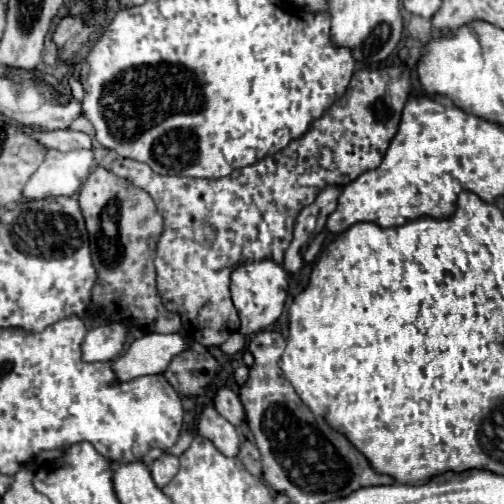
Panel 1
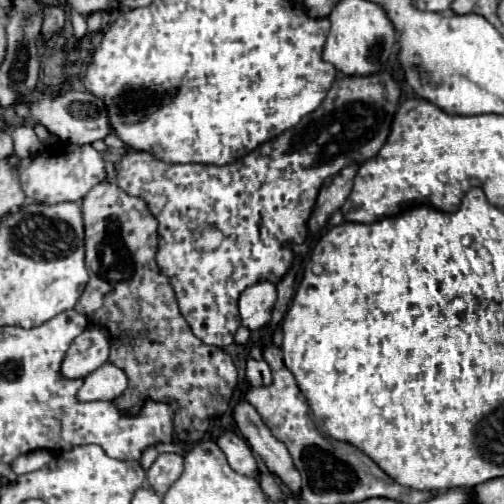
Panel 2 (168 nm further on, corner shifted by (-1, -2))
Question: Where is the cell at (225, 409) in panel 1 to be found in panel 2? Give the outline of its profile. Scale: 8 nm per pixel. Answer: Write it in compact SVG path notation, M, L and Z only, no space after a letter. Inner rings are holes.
M241 400L233 408L233 420L235 420L237 428L241 430L241 434L245 436L245 440L249 442L249 446L263 458L263 462L267 464L267 468L275 476L279 476L283 480L283 484L293 494L299 494L301 476L293 468L291 456L289 456L285 444L281 444L279 440L275 440L271 436L269 428L263 424L263 420L257 414L257 410L249 402Z

